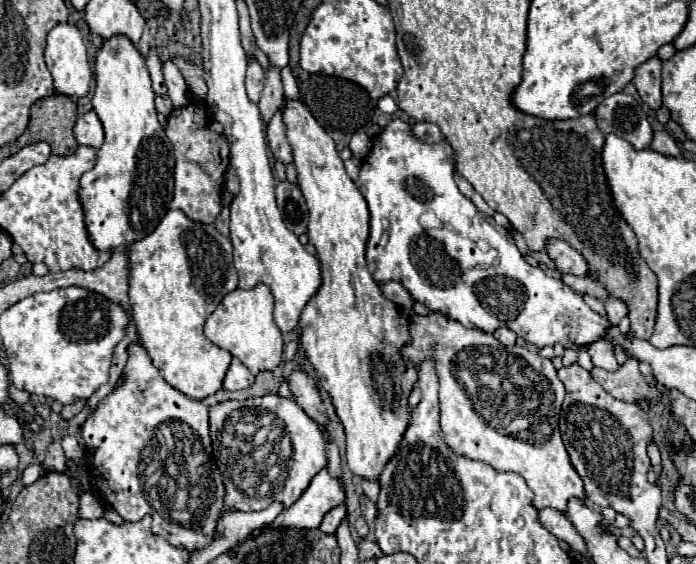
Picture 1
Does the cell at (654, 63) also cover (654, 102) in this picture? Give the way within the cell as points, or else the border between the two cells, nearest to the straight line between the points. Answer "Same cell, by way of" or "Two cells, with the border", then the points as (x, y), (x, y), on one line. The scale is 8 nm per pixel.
Same cell, by way of (655, 86)

